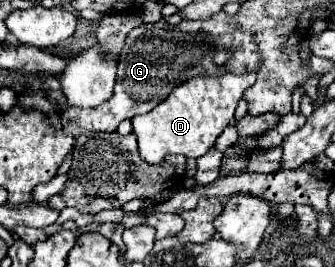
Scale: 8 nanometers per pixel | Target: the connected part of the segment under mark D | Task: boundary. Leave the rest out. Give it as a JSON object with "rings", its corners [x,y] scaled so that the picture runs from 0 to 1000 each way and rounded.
{"rings":[[[761,273],[576,288],[558,311],[540,311],[487,386],[475,386],[475,401],[463,401],[463,416],[445,416],[439,431],[409,431],[391,453],[397,498],[409,506],[415,536],[415,581],[451,618],[481,610],[487,588],[504,573],[534,573],[576,596],[612,581],[624,558],[636,558],[642,521],[660,506],[660,491],[696,453],[696,423],[725,341],[755,311]]]}

